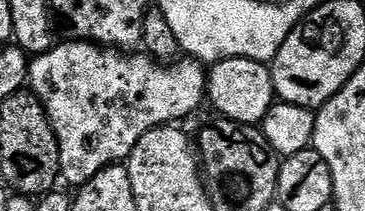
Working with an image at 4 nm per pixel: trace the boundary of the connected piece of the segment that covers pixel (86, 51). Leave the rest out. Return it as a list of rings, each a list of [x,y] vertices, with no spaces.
[[[76,38],[68,42],[70,44],[54,43],[47,51],[36,53],[29,61],[27,81],[31,91],[43,102],[45,113],[57,135],[61,151],[61,180],[64,183],[80,186],[95,178],[99,170],[128,161],[143,134],[152,128],[181,121],[200,109],[206,101],[208,75],[200,61],[183,58],[165,65],[143,52],[126,54]]]

